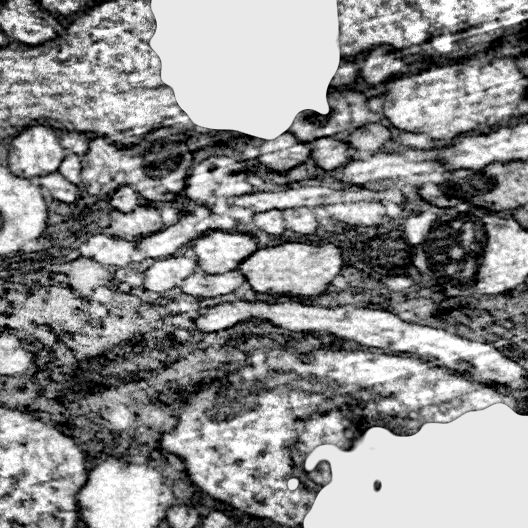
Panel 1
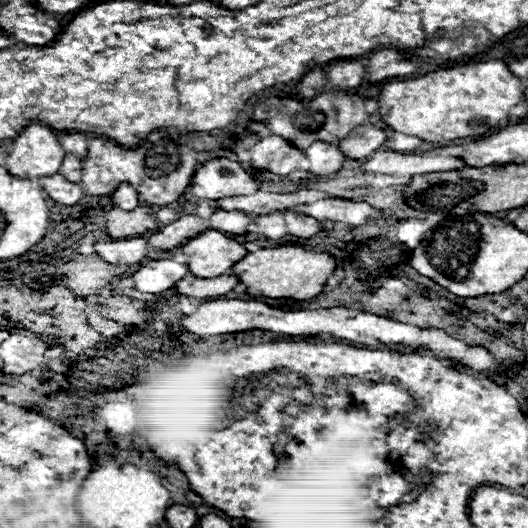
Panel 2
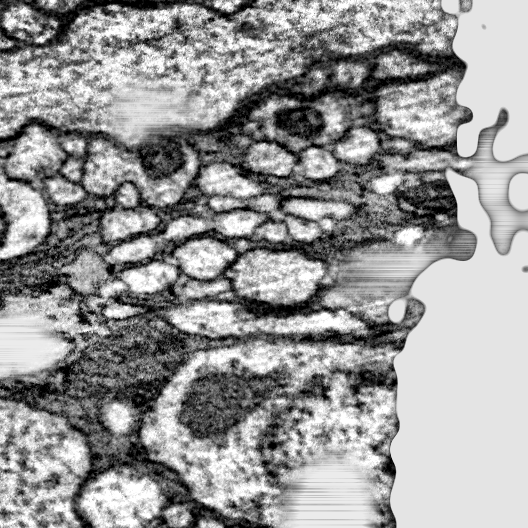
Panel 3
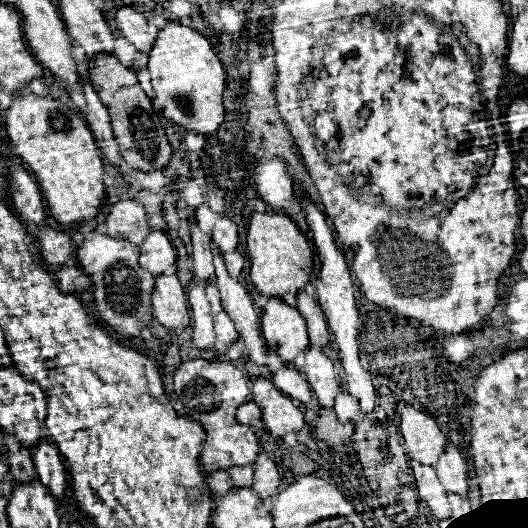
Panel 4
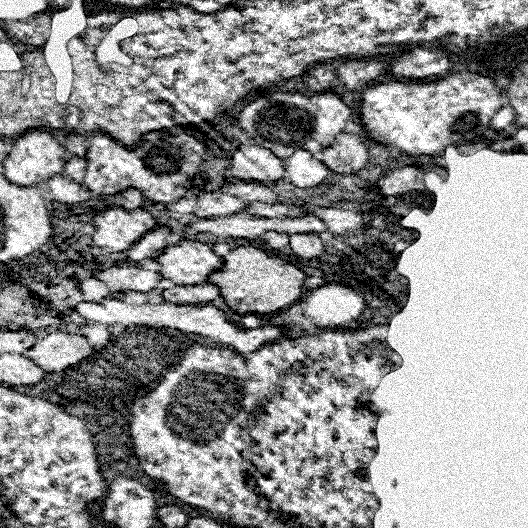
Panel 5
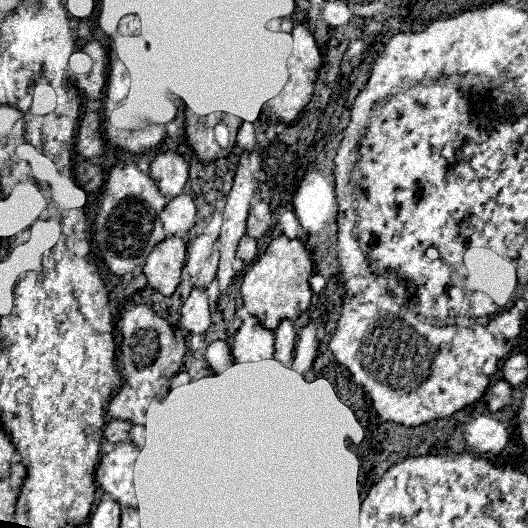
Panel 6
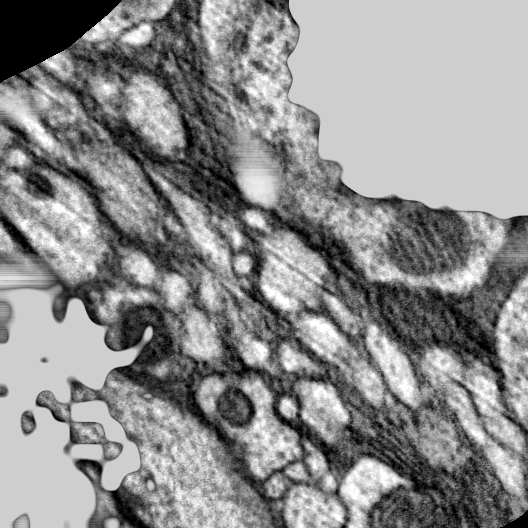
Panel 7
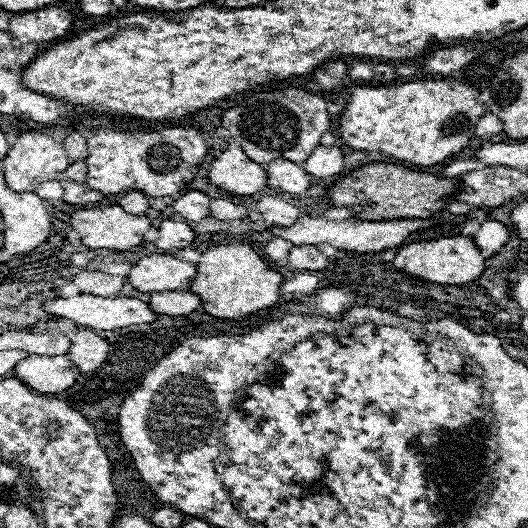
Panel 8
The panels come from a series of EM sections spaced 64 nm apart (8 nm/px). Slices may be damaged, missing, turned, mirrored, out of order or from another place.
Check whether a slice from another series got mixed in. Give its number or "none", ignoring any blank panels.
none

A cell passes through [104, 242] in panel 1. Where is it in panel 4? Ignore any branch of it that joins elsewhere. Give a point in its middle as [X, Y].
[290, 382]

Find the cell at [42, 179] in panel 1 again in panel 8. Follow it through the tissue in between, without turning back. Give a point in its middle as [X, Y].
[76, 194]

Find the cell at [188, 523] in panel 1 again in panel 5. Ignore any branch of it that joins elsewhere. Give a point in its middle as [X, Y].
[172, 517]

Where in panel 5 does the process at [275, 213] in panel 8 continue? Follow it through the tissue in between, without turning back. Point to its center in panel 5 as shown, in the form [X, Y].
[247, 192]

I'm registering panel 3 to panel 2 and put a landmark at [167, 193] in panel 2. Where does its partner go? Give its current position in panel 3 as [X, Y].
[167, 193]

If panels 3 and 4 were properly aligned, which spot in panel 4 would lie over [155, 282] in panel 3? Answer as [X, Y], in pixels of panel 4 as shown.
[319, 360]

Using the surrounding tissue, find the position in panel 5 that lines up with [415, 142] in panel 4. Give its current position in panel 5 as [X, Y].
[326, 448]

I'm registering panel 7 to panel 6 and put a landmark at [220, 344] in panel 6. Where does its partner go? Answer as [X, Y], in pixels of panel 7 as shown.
[288, 352]

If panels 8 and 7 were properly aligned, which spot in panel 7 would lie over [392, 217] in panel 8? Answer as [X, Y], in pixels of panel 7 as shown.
[152, 186]

